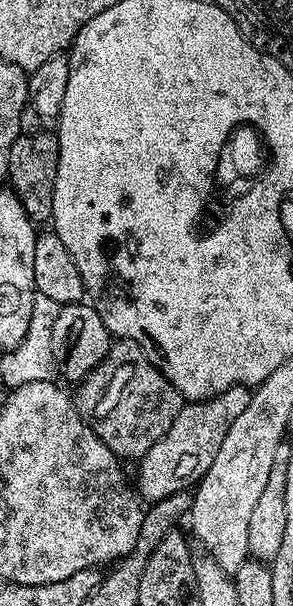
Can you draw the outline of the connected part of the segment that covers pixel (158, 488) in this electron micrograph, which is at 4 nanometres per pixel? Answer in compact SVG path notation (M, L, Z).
M239 384L211 400L185 403L178 418L174 418L174 426L170 426L170 430L166 430L166 434L162 434L162 438L158 438L158 442L154 442L139 460L139 495L145 501L155 502L199 484L206 470L210 470L230 426L234 426L234 421L246 411L246 406L250 406L252 394L251 387Z

